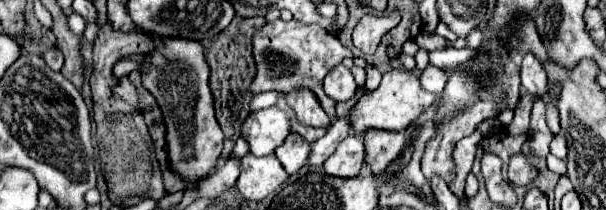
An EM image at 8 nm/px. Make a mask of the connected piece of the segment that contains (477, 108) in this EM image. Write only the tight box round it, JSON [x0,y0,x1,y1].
[421,100,499,182]

